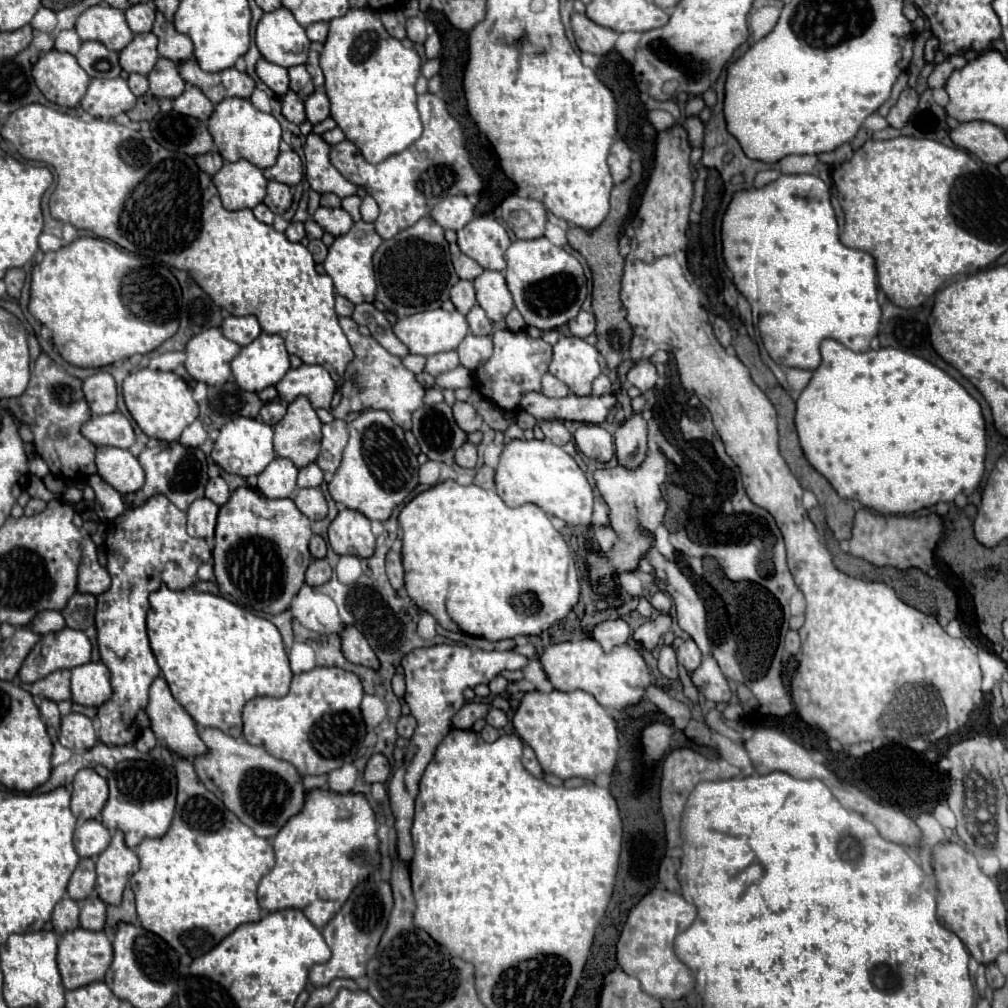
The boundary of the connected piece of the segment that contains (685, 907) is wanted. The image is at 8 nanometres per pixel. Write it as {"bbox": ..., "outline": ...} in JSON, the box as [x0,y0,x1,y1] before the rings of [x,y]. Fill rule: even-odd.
{"bbox":[617,888,697,1000],"outline":[[[659,888],[651,890],[629,912],[629,918],[617,942],[617,964],[629,976],[635,976],[647,994],[655,998],[669,998],[669,1000],[681,998],[695,986],[695,982],[691,982],[691,970],[675,956],[673,940],[679,932],[687,930],[695,918],[697,918],[697,908],[689,904],[681,894],[659,890]],[[685,974],[689,976],[687,980]]]}

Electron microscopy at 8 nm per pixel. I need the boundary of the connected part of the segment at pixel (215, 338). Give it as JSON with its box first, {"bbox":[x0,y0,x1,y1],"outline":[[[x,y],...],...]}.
{"bbox":[185,328,241,386],"outline":[[[207,328],[187,342],[185,368],[197,382],[223,386],[231,374],[229,362],[239,350],[241,346],[227,340],[219,328]]]}

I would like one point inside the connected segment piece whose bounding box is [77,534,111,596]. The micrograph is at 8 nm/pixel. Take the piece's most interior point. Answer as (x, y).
(93, 578)

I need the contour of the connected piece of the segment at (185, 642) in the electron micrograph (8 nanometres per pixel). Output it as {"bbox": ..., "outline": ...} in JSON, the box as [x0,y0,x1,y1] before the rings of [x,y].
{"bbox":[147,586,291,736],"outline":[[[167,586],[149,594],[151,610],[147,614],[147,634],[157,664],[167,680],[173,698],[189,712],[189,716],[203,728],[219,728],[225,734],[241,736],[241,710],[247,700],[255,696],[279,698],[289,692],[291,668],[279,630],[265,618],[255,616],[247,608],[207,592],[179,590],[173,592]]]}

